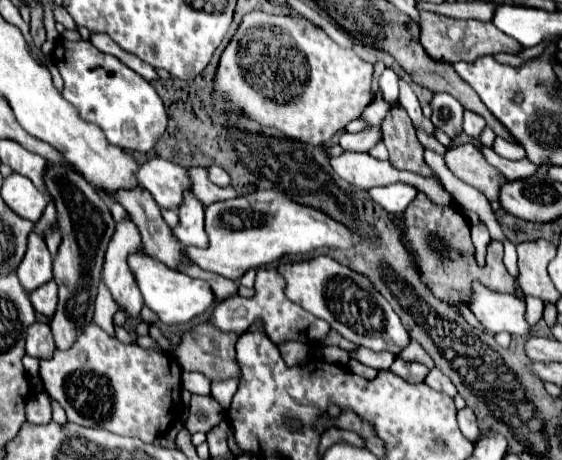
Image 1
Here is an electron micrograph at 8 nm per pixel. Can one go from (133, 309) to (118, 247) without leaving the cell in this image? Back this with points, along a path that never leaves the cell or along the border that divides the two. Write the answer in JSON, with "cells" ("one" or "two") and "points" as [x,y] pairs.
{"cells":"one","points":[[121,278]]}

